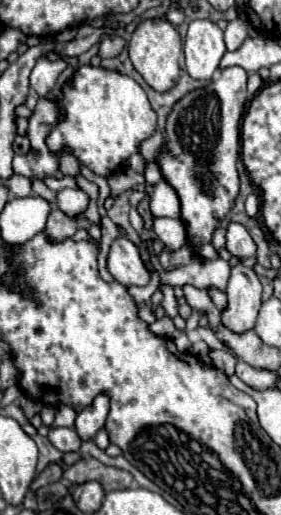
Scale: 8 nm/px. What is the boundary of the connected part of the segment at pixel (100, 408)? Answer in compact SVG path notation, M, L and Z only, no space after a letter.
M101 394L93 400L91 406L87 406L83 412L77 414L75 430L77 430L79 438L81 440L93 440L95 434L105 426L107 414L109 414L109 400L107 400L107 396Z

